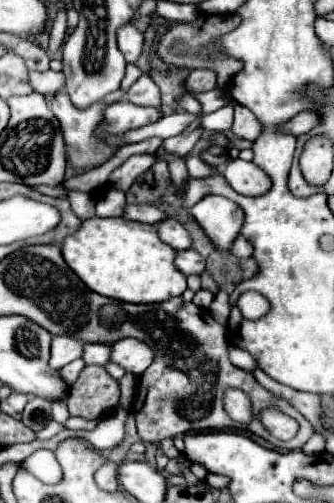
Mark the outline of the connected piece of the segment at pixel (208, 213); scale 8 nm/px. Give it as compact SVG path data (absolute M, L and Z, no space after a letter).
M220 195L204 197L190 209L190 213L220 251L230 251L244 225L244 211L234 201Z

